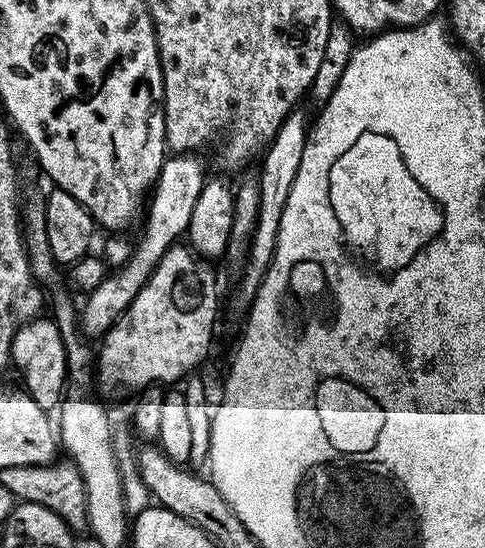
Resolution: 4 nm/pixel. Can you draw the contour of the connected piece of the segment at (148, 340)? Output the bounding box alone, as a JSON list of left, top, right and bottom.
[98,246,220,392]

